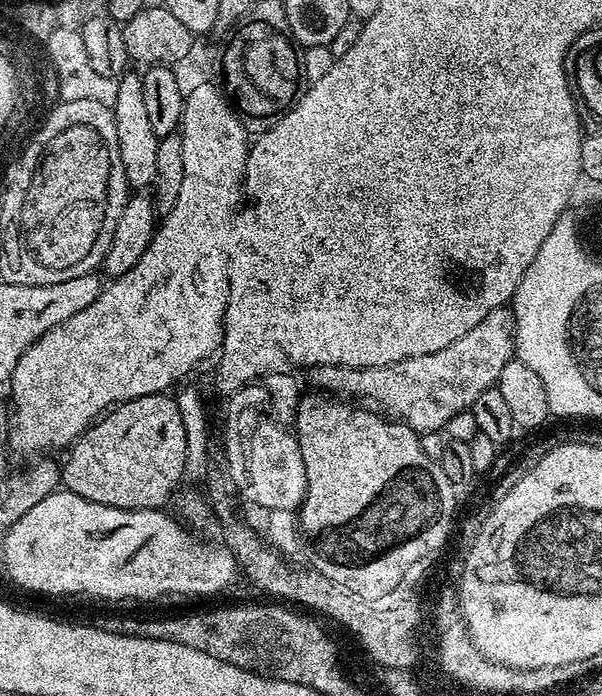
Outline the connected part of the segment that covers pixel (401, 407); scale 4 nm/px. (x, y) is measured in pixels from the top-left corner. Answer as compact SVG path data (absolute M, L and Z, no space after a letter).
M500 314L487 316L474 330L450 342L450 346L434 350L434 354L412 356L397 364L373 368L328 366L323 369L324 376L344 392L369 396L385 404L392 411L389 413L400 417L418 432L436 432L463 408L471 409L475 401L497 383L508 360L513 359L514 336L509 321L507 324L502 317Z

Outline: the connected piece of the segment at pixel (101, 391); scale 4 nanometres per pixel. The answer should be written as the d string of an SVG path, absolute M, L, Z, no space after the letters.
M210 83L208 85L199 86L195 90L191 91L188 96L184 97L184 115L182 117L182 157L185 162L185 173L183 175L182 188L179 191L178 200L175 202L173 208L168 212L167 215L163 217L162 223L157 227L155 234L152 236L152 241L150 246L146 246L146 254L142 254L142 258L138 258L138 262L130 270L126 270L126 274L115 277L111 282L112 284L105 283L101 287L98 298L94 298L94 302L90 302L90 306L86 306L86 310L78 310L78 314L74 314L70 318L66 318L66 322L62 322L58 326L54 326L50 330L46 330L46 334L42 334L39 338L34 341L31 346L28 347L22 354L22 358L18 358L18 362L14 366L10 377L10 385L12 384L12 404L10 403L10 411L8 414L8 443L7 447L9 449L13 448L16 452L21 452L24 456L32 456L35 452L52 452L55 448L67 449L69 446L76 443L77 438L82 435L82 433L87 430L87 428L92 427L93 423L100 419L101 416L105 415L109 410L116 407L118 404L124 404L128 400L133 400L134 398L142 398L143 396L149 396L155 392L167 393L169 391L168 387L171 384L179 385L184 379L183 376L188 376L200 363L203 362L207 356L215 357L217 353L221 351L224 342L224 315L226 314L226 306L228 305L228 265L230 263L230 245L234 240L234 232L232 236L232 220L237 219L238 207L240 200L242 202L242 189L244 187L244 167L248 161L248 149L250 147L250 136L244 133L244 127L246 127L245 121L241 119L235 108L232 107L227 95L215 83Z

